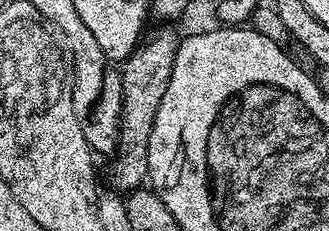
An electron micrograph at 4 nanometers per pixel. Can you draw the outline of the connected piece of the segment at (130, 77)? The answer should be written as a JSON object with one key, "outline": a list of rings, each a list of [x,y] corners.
{"outline":[[[165,24],[153,35],[146,37],[137,49],[124,59],[119,77],[123,84],[123,108],[121,109],[121,141],[117,143],[113,163],[109,166],[109,182],[114,191],[132,192],[149,177],[147,148],[151,140],[151,128],[155,128],[155,115],[159,113],[159,104],[167,93],[167,84],[171,84],[171,68],[175,68],[175,56],[179,45],[179,34],[172,25]]]}

